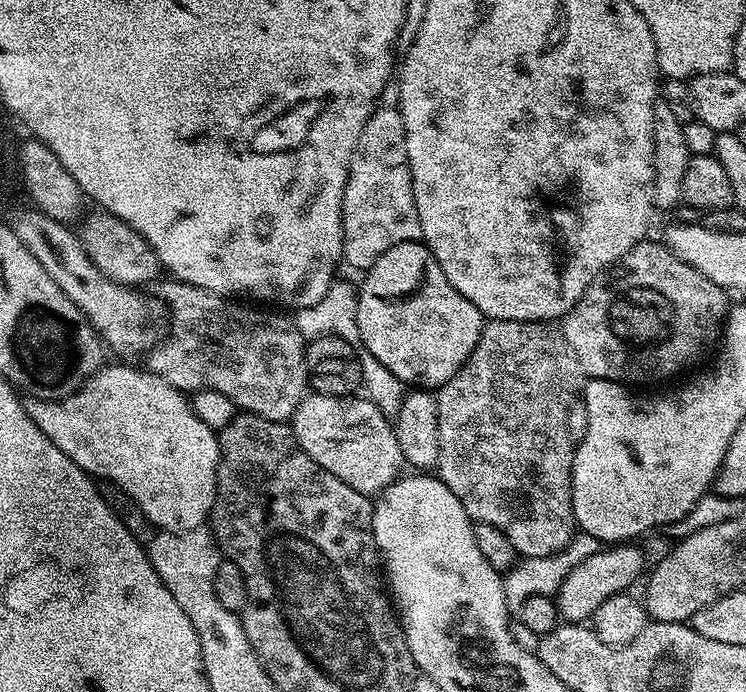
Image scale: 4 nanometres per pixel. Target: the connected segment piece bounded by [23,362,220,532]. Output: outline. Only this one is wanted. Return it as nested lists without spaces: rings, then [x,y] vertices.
[[[109,363],[99,368],[74,394],[61,400],[23,401],[26,414],[83,472],[97,481],[109,480],[118,485],[146,514],[149,524],[166,532],[194,532],[212,515],[216,501],[216,475],[220,465],[220,437],[217,429],[206,426],[194,414],[189,397],[170,386],[153,372],[127,368],[127,363]]]

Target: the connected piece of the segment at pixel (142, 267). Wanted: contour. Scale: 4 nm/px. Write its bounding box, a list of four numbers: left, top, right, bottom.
[78,210,162,285]

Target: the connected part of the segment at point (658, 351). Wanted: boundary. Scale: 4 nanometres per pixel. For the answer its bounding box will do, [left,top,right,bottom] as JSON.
[562,242,730,386]

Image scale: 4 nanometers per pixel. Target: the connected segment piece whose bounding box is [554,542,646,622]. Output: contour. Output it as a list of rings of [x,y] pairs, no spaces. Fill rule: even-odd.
[[[628,542],[601,547],[599,552],[590,554],[590,558],[586,558],[586,562],[578,562],[578,566],[574,566],[574,570],[570,570],[570,574],[566,574],[566,582],[562,582],[562,586],[556,591],[554,597],[561,621],[587,621],[590,616],[588,600],[592,600],[593,605],[601,604],[603,600],[616,596],[619,592],[628,592],[631,584],[640,575],[640,579],[645,575],[645,553],[641,549],[640,553],[638,549],[632,547],[636,546]]]

